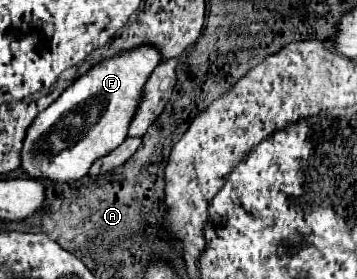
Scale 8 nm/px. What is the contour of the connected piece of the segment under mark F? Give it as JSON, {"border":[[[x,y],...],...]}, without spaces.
{"border":[[[141,45],[133,51],[119,53],[97,67],[93,67],[89,73],[81,75],[73,81],[71,87],[63,91],[63,95],[53,101],[45,111],[41,111],[33,125],[27,129],[25,145],[21,149],[21,167],[27,177],[33,179],[49,179],[53,183],[69,183],[79,181],[85,177],[93,165],[95,159],[105,157],[105,153],[111,153],[115,147],[119,147],[127,137],[129,121],[133,119],[133,113],[141,101],[141,91],[153,69],[159,65],[159,51],[153,45]]]}

